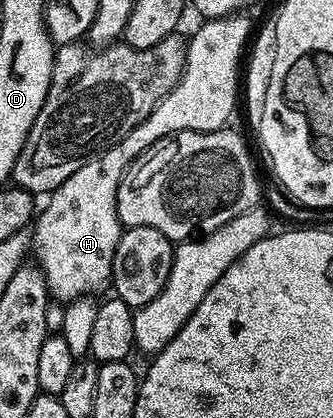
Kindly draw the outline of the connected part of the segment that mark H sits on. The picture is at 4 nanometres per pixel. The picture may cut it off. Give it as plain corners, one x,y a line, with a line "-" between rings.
230,16
202,21
202,26
188,39
185,48
185,71
174,86
157,101
151,113
142,118
139,125
131,128
131,132
120,135
108,148
102,149
96,156
90,157
90,162
82,161
78,170
70,169
56,183
55,189
48,195
49,203
45,211
36,215
31,226
33,242
32,253
37,253
36,261
45,274
49,285
49,293
54,299
62,298
62,303
68,304
75,298
81,298
97,292
101,285
108,283
113,276
113,261
115,248
119,244
123,227
117,215
117,189
121,178
130,165
142,154
150,150
160,138
168,134
177,134
181,130
224,130
230,125
229,117
239,102
239,78
237,82
237,65
241,62
241,49
249,38
249,22
245,16

